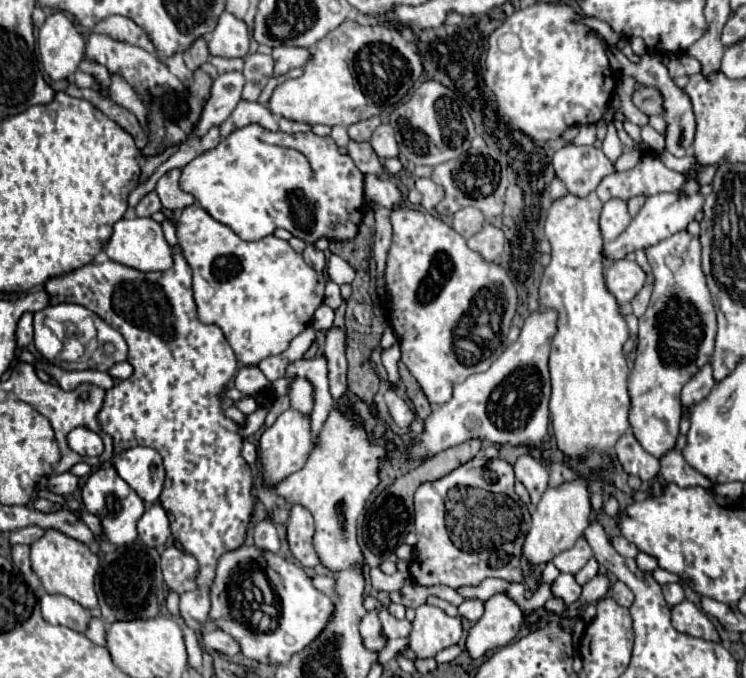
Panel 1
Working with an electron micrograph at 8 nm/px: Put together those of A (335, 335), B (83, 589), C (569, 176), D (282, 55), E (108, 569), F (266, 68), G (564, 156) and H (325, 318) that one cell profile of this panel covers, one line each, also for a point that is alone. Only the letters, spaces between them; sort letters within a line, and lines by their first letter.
A
B
C G
D
E
F
H

